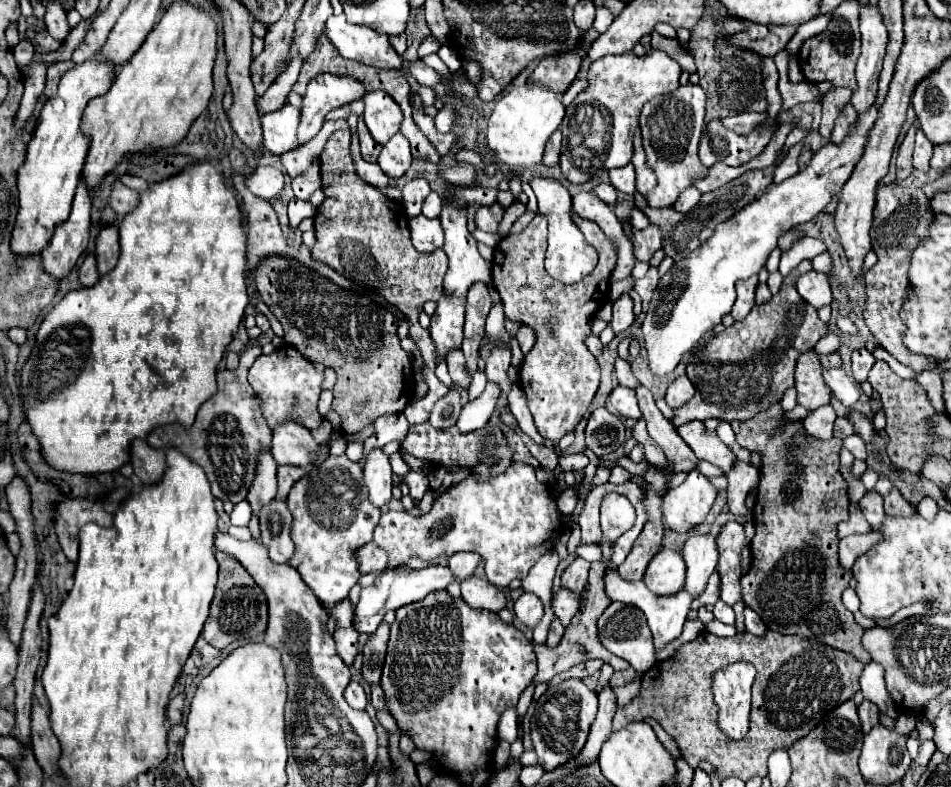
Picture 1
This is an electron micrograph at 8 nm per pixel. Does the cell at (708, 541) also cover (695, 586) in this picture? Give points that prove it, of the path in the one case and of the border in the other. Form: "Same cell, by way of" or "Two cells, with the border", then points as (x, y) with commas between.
Same cell, by way of (702, 564)

